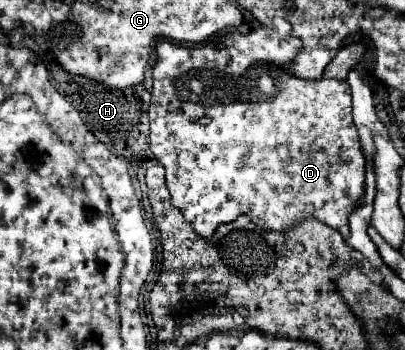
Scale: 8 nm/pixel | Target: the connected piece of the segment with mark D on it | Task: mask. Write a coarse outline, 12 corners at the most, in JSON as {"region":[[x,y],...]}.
{"region":[[274,19],[156,45],[150,149],[204,239],[250,217],[350,237],[346,80]]}

